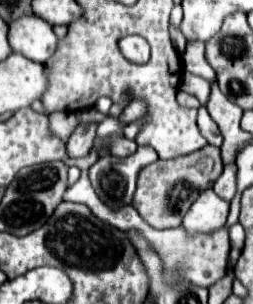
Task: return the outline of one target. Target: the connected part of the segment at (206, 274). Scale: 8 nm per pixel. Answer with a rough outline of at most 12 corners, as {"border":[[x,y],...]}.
{"border":[[66,191],[120,231],[138,229],[166,279],[212,287],[226,275],[228,231],[154,229],[134,207],[110,211],[94,191]]}

